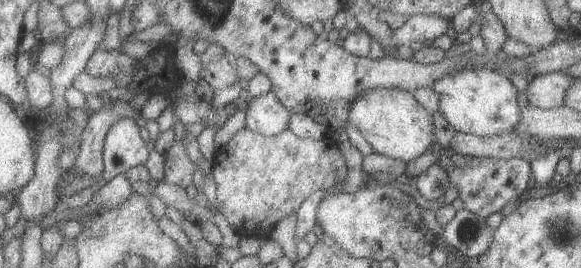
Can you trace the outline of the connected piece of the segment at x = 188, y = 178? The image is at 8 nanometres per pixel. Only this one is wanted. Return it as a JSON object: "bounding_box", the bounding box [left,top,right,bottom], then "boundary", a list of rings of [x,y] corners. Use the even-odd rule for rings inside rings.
{"bounding_box":[165,140,196,190],"boundary":[[[175,140],[174,145],[168,151],[168,160],[165,163],[165,180],[172,185],[180,185],[185,190],[194,185],[194,173],[196,173],[196,163],[191,160],[187,141]]]}

